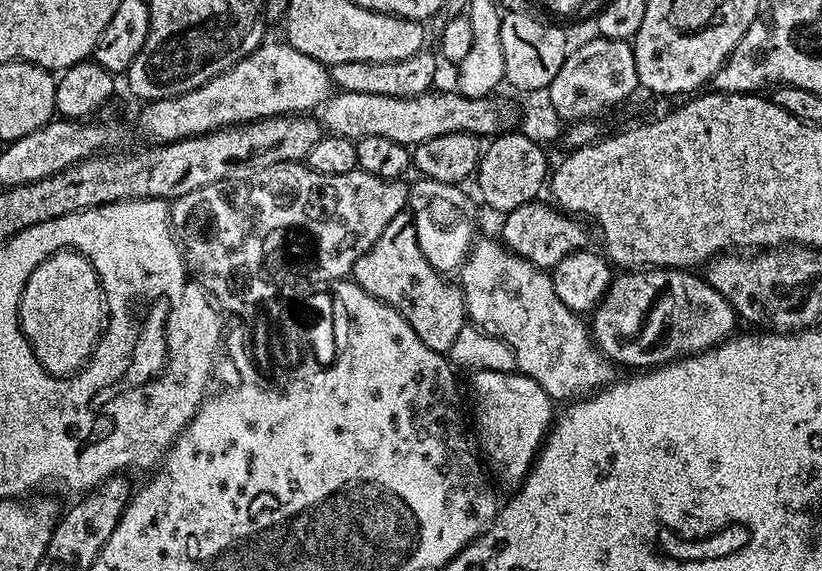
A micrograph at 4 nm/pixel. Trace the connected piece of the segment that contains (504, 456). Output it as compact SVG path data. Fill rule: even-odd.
M472 372L472 412L476 415L476 436L480 439L479 451L487 471L508 490L519 489L536 463L540 449L554 423L554 401L523 372Z

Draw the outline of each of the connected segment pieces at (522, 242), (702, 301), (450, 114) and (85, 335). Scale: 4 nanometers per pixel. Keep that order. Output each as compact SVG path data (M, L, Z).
M540 203L523 204L507 213L503 217L504 225L500 228L499 239L509 252L523 260L529 260L536 268L550 270L572 252L581 251L587 245L584 243L588 240L588 232L577 217L560 211L551 203L548 203L549 205Z
M638 268L624 270L613 279L608 293L602 298L596 311L590 316L592 341L607 356L613 365L625 364L628 370L651 370L661 364L671 364L673 360L705 352L723 344L737 331L736 311L710 286L703 275L693 274L682 268Z
M435 90L410 98L390 98L386 94L337 91L318 109L318 119L325 133L344 136L347 140L354 141L371 136L390 138L390 142L409 146L421 144L430 138L438 138L442 134L455 132L470 132L481 138L492 138L505 127L503 124L507 116L507 110L492 96L466 98L460 95L459 91Z
M69 249L40 263L20 295L19 322L32 352L48 373L66 377L78 372L92 356L106 323L106 305L93 264Z

